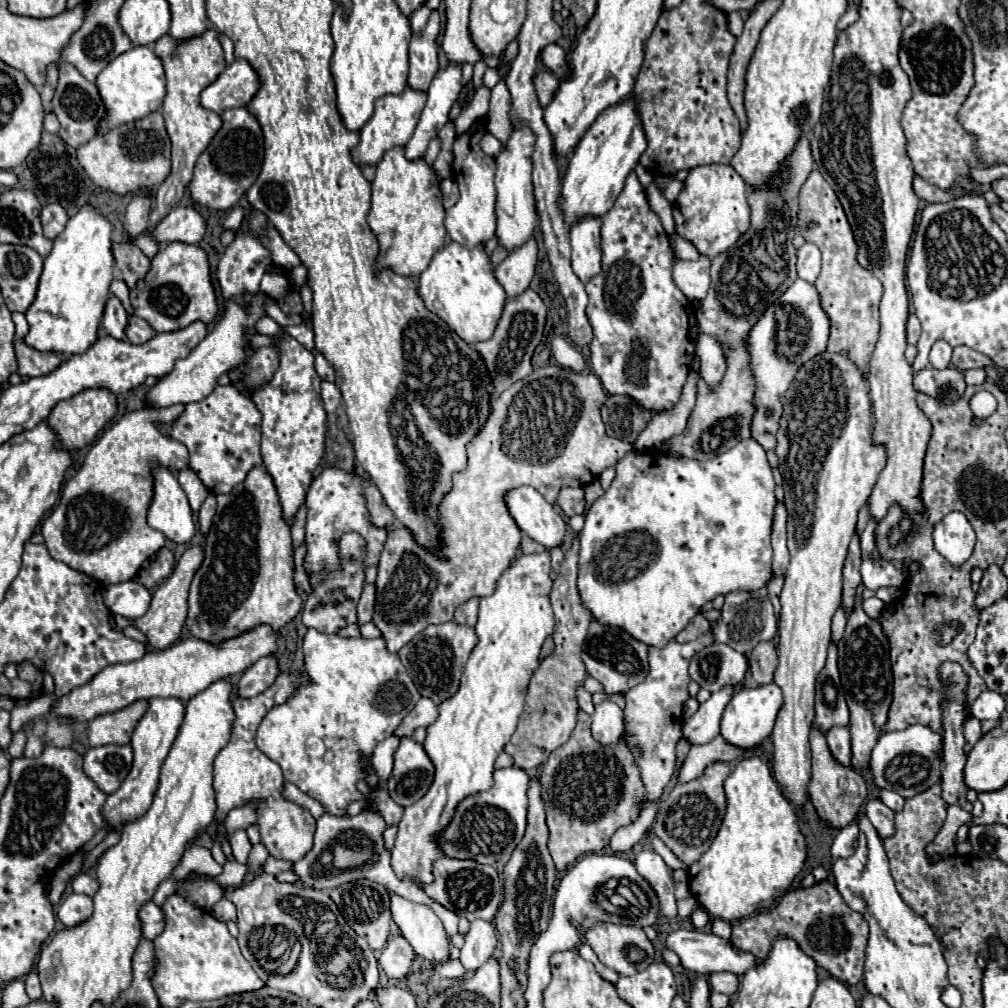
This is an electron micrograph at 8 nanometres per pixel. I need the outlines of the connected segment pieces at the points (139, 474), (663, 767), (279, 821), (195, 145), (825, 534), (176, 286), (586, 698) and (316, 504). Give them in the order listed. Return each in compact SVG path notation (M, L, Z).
M184 404L170 408L142 408L130 414L124 414L118 422L106 428L90 448L82 468L74 478L70 478L62 490L60 502L54 512L42 524L42 536L52 558L68 564L74 570L80 570L94 578L100 584L118 584L130 580L140 564L148 560L160 546L164 546L164 534L152 530L146 522L148 508L154 500L154 468L172 468L176 472L188 468L188 448L164 436L160 426L170 426L184 412Z
M702 634L700 638L680 644L676 640L670 640L664 648L648 648L648 662L650 670L644 682L630 688L624 708L626 718L626 734L632 742L632 750L636 750L636 764L640 768L642 782L648 788L648 802L662 796L664 786L670 782L670 778L676 772L676 744L682 738L682 706L690 698L688 684L690 674L688 666L694 654L698 654L704 646L714 642L714 634Z
M302 672L298 676L280 674L280 678L276 678L276 682L268 690L264 690L262 694L258 694L254 698L234 696L232 706L236 712L236 720L232 726L232 738L230 738L228 746L214 760L214 794L216 794L216 804L218 804L216 820L224 822L230 810L254 802L256 814L258 814L256 826L260 830L260 842L266 846L270 856L288 860L288 862L300 860L312 848L316 820L312 818L312 814L306 808L302 808L282 796L284 784L286 784L286 780L282 776L282 768L256 748L254 734L256 734L256 728L260 726L262 718L274 706L284 704L294 694L294 690L298 690L300 686L304 686L308 682L310 682L310 678L306 676L306 672Z
M208 28L200 38L192 38L192 42L172 42L172 38L162 36L154 44L156 54L164 58L166 70L166 98L164 98L164 120L166 130L172 142L172 172L170 176L156 188L156 204L150 214L152 226L158 224L170 210L174 210L184 196L186 186L192 180L192 170L198 156L206 150L214 134L222 126L222 118L218 112L206 110L200 104L200 92L210 86L226 68L224 52L218 42L218 32Z
M822 352L814 358L810 358L806 364L802 364L802 368L796 372L794 376L794 382L790 384L790 388L782 394L782 408L784 408L784 414L782 418L778 420L778 444L774 448L776 456L778 456L778 470L782 474L782 488L784 488L784 504L786 504L786 510L788 510L788 550L790 550L790 564L788 564L788 570L786 570L786 582L784 582L784 588L782 588L782 594L780 594L780 604L782 604L782 612L780 612L780 620L778 620L778 630L780 630L780 636L778 636L778 668L774 672L774 682L782 688L784 692L784 706L776 718L776 726L774 726L774 732L772 732L772 744L774 744L774 760L772 760L772 770L774 770L774 778L780 782L782 788L786 788L786 798L790 802L794 802L796 806L804 804L806 802L806 788L808 788L808 774L810 774L810 762L808 762L808 730L812 728L812 722L814 722L814 686L816 686L816 674L824 668L824 662L826 662L826 652L828 652L828 644L830 644L830 622L832 622L832 616L836 612L836 608L840 606L840 600L842 600L842 568L844 568L844 560L846 560L846 554L848 554L848 546L850 546L850 538L852 538L852 532L856 530L856 520L858 520L858 512L860 508L868 502L870 498L870 492L878 480L878 474L880 470L884 468L886 464L886 448L882 444L876 444L874 438L872 438L872 428L874 428L874 414L872 414L872 402L870 402L870 394L868 394L868 388L866 388L866 378L862 376L862 370L846 356L846 354L840 354L840 352Z
M168 244L152 260L148 278L144 278L136 290L130 290L130 302L134 306L134 314L144 318L156 332L180 330L196 320L210 324L218 314L218 302L210 278L208 254L196 244Z
M578 686L578 688L576 688L576 700L578 700L578 706L580 706L584 712L592 714L592 710L594 710L592 696L590 696L590 692L584 690L584 686Z
M326 468L318 478L314 478L306 494L306 508L308 508L308 520L306 520L308 556L304 560L306 572L316 572L320 570L320 566L336 570L336 538L340 538L340 534L346 534L348 530L356 530L366 538L368 542L366 566L378 564L380 552L386 542L386 530L372 526L370 514L366 510L366 502L362 496L364 488L366 488L366 482L362 476L340 468Z

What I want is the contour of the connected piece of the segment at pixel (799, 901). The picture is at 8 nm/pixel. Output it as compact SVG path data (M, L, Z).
M822 880L812 888L790 890L774 908L734 922L730 942L738 950L764 958L764 954L768 954L772 946L772 938L778 938L780 934L796 938L796 942L800 942L800 948L806 954L812 954L812 958L816 958L816 964L840 982L856 986L862 980L864 950L868 944L868 922L860 912L850 910L832 882Z

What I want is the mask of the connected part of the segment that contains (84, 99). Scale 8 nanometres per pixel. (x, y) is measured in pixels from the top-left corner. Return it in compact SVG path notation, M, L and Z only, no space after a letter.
M60 62L58 72L60 72L60 80L56 86L54 100L52 100L54 114L58 116L58 122L60 122L60 138L68 146L76 148L94 136L98 122L106 116L106 106L98 94L98 86L94 82L88 82L72 64Z

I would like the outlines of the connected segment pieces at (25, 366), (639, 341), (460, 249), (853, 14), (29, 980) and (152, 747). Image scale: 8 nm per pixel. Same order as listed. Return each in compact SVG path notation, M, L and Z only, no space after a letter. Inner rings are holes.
M24 340L14 342L16 358L18 358L18 374L20 376L46 376L54 368L60 366L60 356L56 352L40 352L28 346Z
M632 172L628 174L624 190L616 198L614 206L602 216L602 270L586 284L586 292L590 298L588 320L594 328L590 364L596 376L602 380L606 392L628 394L636 398L640 406L644 406L644 410L656 412L670 410L680 400L698 340L698 328L694 328L696 308L674 284L674 264L676 256L670 246L670 238L664 232L660 218L650 210L646 192L640 186L638 176Z
M448 242L434 254L430 266L420 274L418 294L428 310L444 318L444 322L448 322L448 326L452 326L456 334L470 344L488 340L494 334L506 302L506 292L494 276L494 266L484 244L466 248L458 242Z
M854 2L854 4L848 8L848 12L840 18L840 22L838 22L838 32L844 32L848 26L852 26L852 24L858 20L858 12L860 12L860 4Z
M28 972L26 976L26 992L30 998L40 998L42 996L42 988L40 988L40 980L38 980L38 972Z
M150 698L148 700L148 710L138 720L136 730L132 734L132 742L130 742L134 748L132 770L130 770L128 778L122 782L120 790L110 794L104 804L102 812L104 812L106 822L110 822L116 828L122 828L126 822L130 822L132 818L138 818L140 814L144 814L144 810L148 810L148 806L152 806L160 768L174 744L174 738L180 730L182 720L184 720L184 702L182 700L178 700L178 698Z

